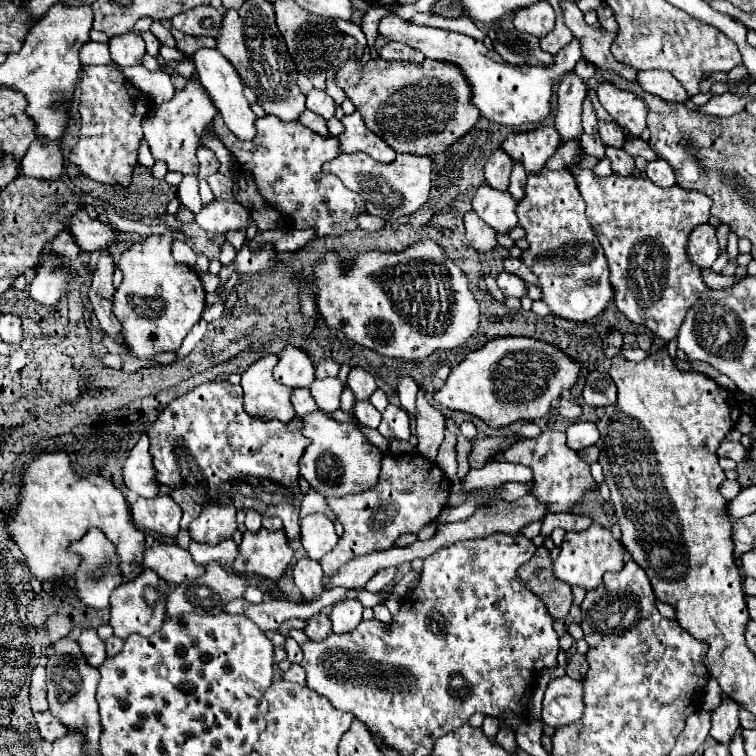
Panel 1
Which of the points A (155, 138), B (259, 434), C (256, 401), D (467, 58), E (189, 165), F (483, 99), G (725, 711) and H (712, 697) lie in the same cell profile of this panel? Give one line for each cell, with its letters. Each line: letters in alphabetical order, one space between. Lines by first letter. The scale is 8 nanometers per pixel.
A E
B
C
D F
G
H

